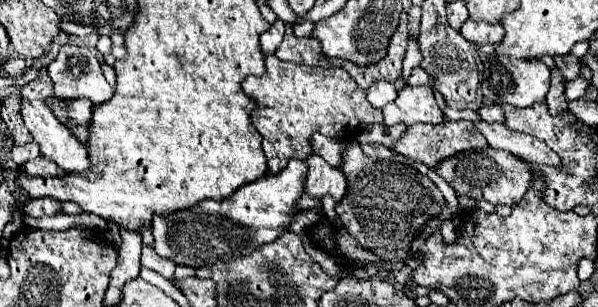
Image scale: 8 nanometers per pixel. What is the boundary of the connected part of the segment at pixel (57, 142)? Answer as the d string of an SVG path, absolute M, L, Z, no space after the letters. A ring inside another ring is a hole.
M42 75L30 83L26 83L22 89L20 89L20 99L22 99L22 119L24 119L24 125L28 127L28 131L32 133L34 141L40 145L40 153L48 159L52 159L56 165L60 165L64 171L68 173L78 173L78 171L86 171L90 167L90 161L88 161L88 147L82 145L74 133L62 125L54 111L50 109L48 105L48 99L52 99L52 85L50 85L50 77L48 75Z

